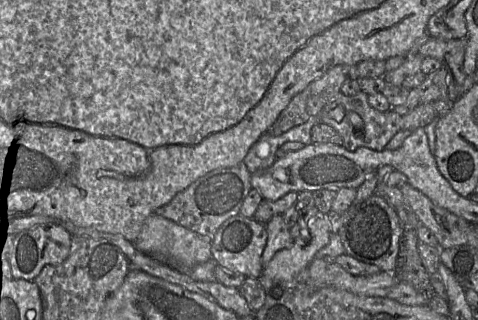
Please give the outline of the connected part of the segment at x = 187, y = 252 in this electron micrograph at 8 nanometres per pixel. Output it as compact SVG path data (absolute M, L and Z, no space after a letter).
M153 213L146 218L140 234L133 243L142 253L149 255L162 263L183 270L205 263L212 258L212 240L191 231L170 219L159 216L156 213Z

